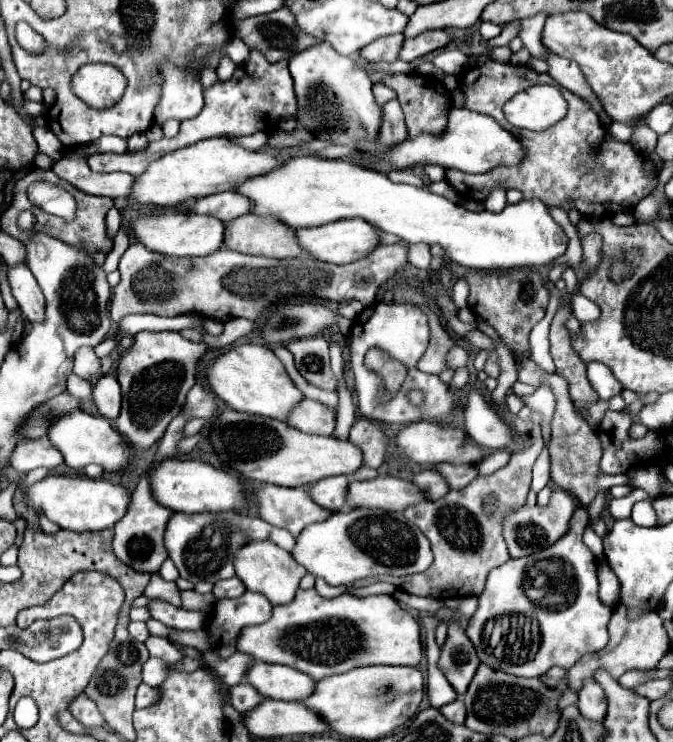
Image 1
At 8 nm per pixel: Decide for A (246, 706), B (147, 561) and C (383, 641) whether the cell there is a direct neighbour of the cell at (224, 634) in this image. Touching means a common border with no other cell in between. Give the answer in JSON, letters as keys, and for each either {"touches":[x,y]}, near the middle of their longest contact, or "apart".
{"A":"apart","B":"apart","C":{"touches":[257,623]}}

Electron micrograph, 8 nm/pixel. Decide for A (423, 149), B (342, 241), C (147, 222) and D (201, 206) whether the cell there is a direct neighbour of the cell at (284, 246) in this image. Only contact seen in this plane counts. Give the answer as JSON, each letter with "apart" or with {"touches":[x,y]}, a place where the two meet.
{"A":"apart","B":{"touches":[301,246]},"C":{"touches":[224,234]},"D":{"touches":[239,217]}}

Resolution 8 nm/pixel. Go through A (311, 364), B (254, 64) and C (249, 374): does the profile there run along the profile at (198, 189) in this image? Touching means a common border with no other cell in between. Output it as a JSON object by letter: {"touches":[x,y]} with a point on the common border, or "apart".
{"A":"apart","B":{"touches":[184,147]},"C":"apart"}

